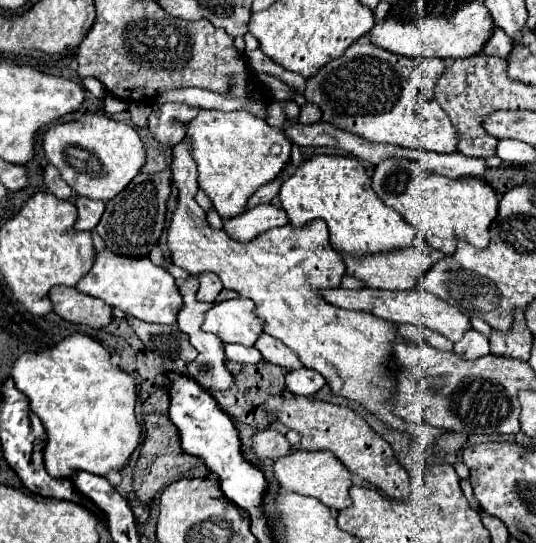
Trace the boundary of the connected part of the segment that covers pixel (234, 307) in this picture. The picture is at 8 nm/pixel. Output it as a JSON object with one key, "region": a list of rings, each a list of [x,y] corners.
{"region":[[[238,296],[224,302],[214,302],[204,314],[202,330],[220,336],[224,342],[254,346],[256,338],[262,334],[262,324],[264,322],[260,322],[254,314],[254,302]]]}

